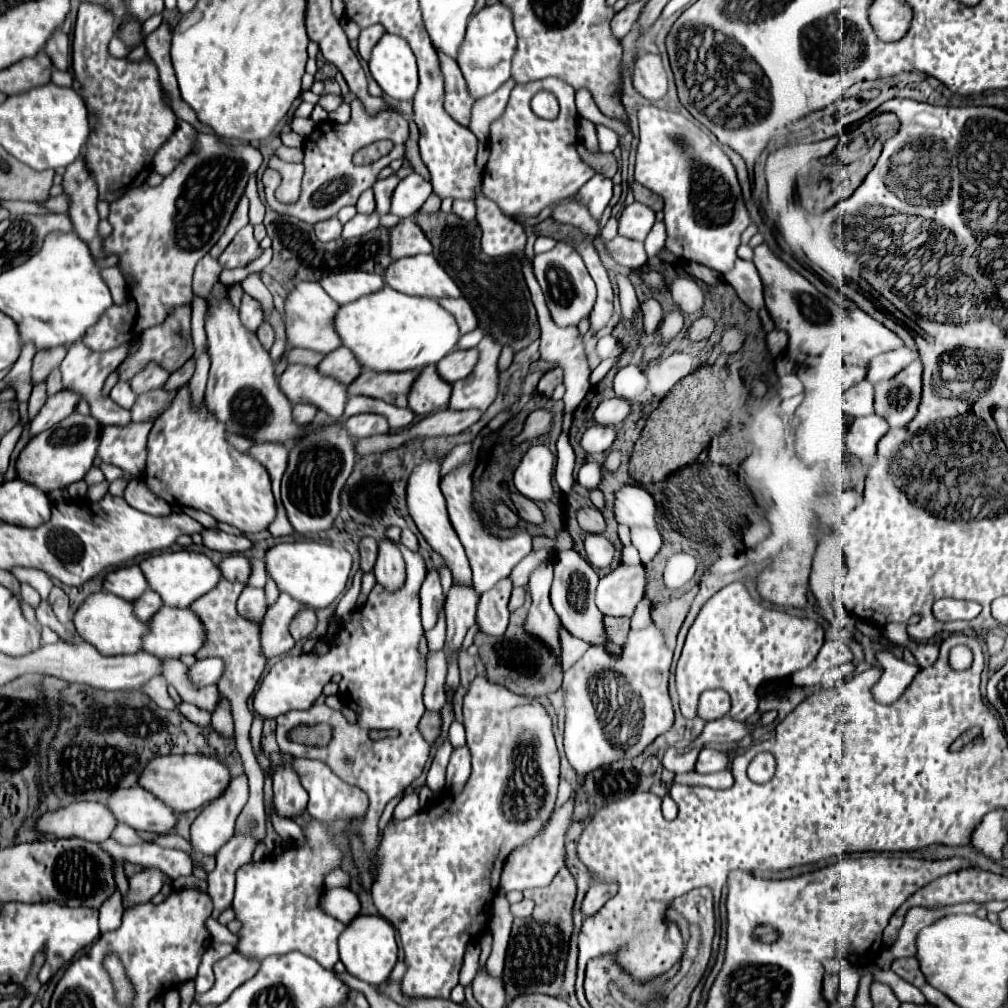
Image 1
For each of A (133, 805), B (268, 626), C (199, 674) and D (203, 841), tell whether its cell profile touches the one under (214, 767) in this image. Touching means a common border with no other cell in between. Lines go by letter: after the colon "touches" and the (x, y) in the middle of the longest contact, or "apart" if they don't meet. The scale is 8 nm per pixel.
A: touches (158, 798)
B: apart
C: apart
D: touches (218, 796)

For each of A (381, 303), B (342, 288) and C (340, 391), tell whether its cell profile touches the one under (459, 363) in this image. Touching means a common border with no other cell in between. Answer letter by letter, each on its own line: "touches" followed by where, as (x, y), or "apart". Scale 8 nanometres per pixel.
A: touches (446, 355)
B: apart
C: apart

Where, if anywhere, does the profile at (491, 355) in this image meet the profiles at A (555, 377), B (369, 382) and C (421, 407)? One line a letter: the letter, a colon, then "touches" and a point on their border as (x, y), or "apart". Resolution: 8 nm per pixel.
A: apart
B: apart
C: touches (450, 395)

